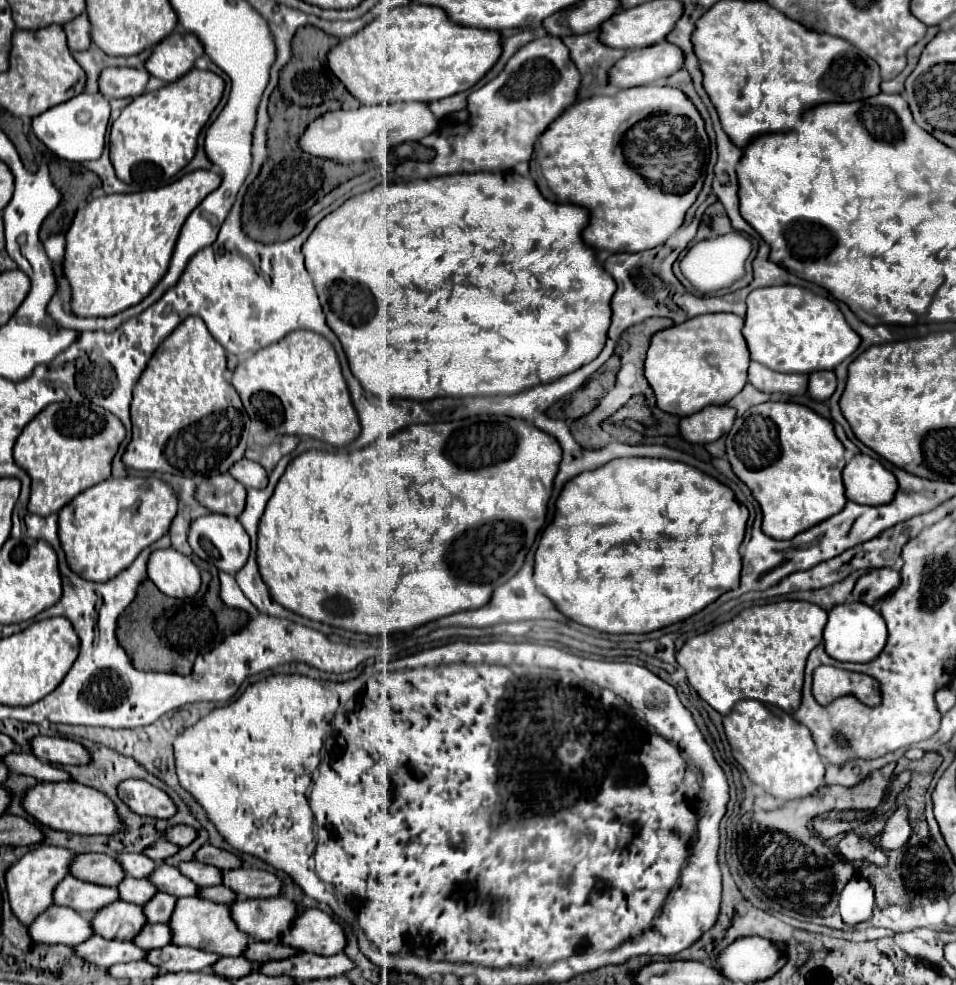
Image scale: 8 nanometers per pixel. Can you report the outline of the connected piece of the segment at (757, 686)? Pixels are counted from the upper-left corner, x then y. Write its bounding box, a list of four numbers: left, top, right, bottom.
[676,600,828,716]

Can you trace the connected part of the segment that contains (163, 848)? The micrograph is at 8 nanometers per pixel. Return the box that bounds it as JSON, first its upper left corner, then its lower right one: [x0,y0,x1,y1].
[142,840,178,862]

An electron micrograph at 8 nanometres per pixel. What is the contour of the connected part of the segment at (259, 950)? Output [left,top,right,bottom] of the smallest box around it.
[242,940,296,962]

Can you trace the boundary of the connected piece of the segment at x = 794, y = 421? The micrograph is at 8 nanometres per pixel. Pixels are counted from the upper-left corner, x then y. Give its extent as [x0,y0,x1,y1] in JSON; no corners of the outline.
[726,402,846,540]

